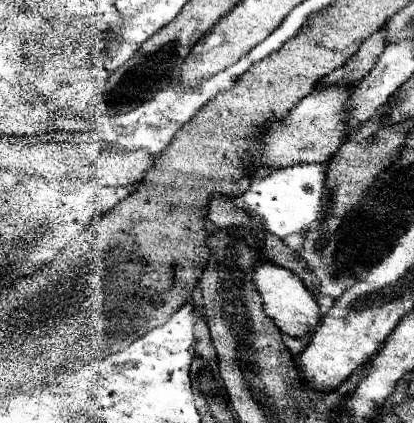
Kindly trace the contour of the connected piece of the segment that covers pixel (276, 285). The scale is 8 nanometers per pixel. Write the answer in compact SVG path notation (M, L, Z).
M261 262L261 266L257 266L253 274L253 280L257 282L257 288L261 290L265 312L269 312L269 316L275 320L281 332L293 338L303 338L311 330L315 330L315 326L321 322L321 308L315 296L307 290L307 286L291 270L271 264L271 262Z

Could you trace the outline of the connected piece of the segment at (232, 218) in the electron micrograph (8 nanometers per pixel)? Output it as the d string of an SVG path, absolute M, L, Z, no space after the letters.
M217 194L209 200L205 214L207 214L207 218L209 218L217 228L229 228L229 226L249 224L247 212L243 212L241 208L237 208L233 200L221 198L221 196L217 196Z

